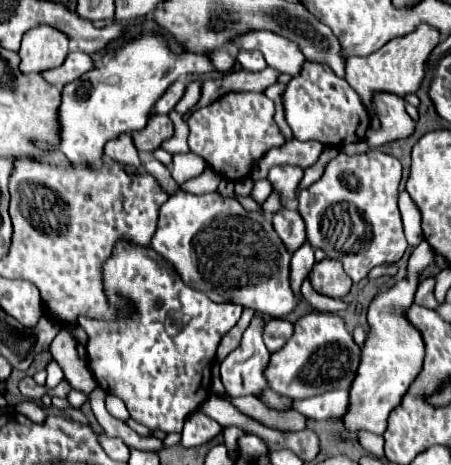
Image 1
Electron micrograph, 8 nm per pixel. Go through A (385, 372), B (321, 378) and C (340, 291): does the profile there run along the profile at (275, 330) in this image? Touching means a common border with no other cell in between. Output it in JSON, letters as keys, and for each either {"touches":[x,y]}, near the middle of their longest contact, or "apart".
{"A":"apart","B":{"touches":[286,341]},"C":"apart"}

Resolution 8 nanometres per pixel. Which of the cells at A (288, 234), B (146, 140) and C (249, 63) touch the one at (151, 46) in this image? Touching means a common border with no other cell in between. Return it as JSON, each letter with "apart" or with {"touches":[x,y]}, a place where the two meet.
{"A":"apart","B":{"touches":[144,127]},"C":"apart"}

